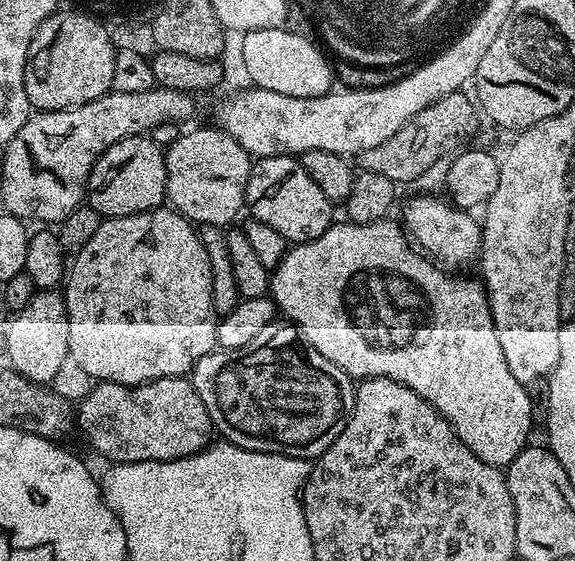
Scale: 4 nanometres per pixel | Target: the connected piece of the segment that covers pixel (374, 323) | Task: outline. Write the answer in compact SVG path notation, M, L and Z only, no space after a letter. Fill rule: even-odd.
M387 218L367 224L338 223L331 223L329 230L320 234L320 238L303 244L294 244L287 251L285 258L272 270L269 295L277 311L281 315L283 312L291 320L287 321L297 329L305 343L320 354L324 354L328 362L336 362L336 366L340 366L340 370L344 370L355 381L392 378L392 382L400 382L414 390L416 394L420 394L424 402L428 402L452 425L460 442L464 442L464 446L468 446L468 450L472 450L476 458L488 462L493 468L505 469L506 465L516 458L516 454L520 454L528 447L529 440L526 439L530 436L530 428L533 429L536 423L532 418L532 402L526 393L526 385L512 378L512 370L508 370L508 362L504 362L504 350L500 350L500 338L496 338L496 326L492 322L485 287L477 279L465 280L462 274L448 274L447 269L423 255L406 235L397 219Z

